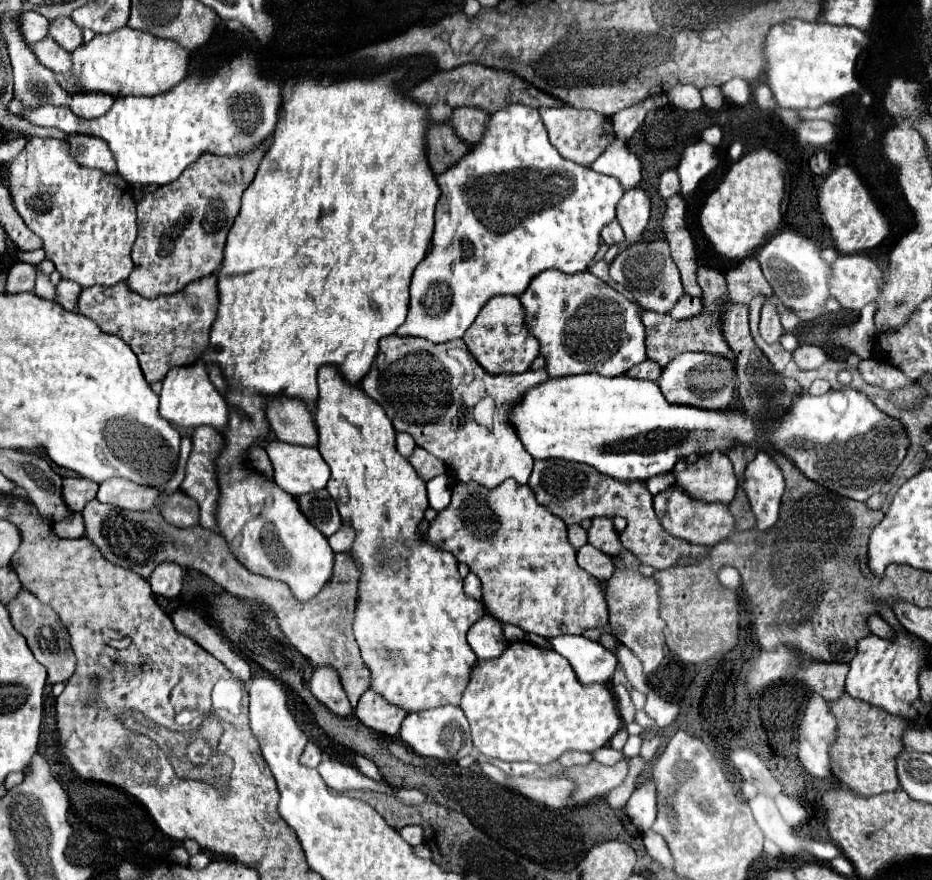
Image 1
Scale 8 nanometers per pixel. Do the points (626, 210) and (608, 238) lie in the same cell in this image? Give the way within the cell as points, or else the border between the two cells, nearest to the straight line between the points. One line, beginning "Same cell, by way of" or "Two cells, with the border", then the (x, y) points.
Two cells, with the border (616, 219), (619, 221), (619, 224), (623, 229), (624, 239)

